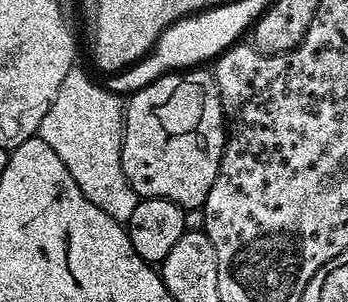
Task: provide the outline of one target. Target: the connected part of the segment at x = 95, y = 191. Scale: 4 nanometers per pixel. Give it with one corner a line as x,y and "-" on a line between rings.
79,64
72,66
65,80
61,80
61,92
57,92
57,100
53,100
49,112
45,112
45,120
41,120
39,125
38,137
43,138
45,144
49,144
53,152
57,152
57,156
61,156
65,168
69,168
73,180
77,180
77,186
81,188
81,192
85,192
87,199
97,204
101,212
113,216
113,220
125,224
129,216
133,216
133,210
137,208
140,199
137,191
129,184
121,164
125,102
106,85
98,86
81,66

